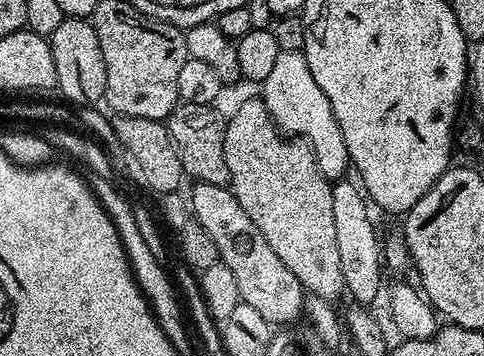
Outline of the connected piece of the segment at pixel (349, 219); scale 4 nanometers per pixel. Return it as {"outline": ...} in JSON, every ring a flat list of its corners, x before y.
{"outline":[[344,178,332,185,333,222,337,229,337,250,341,257,343,286,349,296,351,292,352,297,350,299,356,304,371,306,374,305,374,300,379,296,379,283,383,280,383,272,385,273,385,256,381,251,381,244,379,248,379,236,375,233,374,222,371,221,372,209,369,207,368,197,356,183,354,185,350,180,349,178]]}

